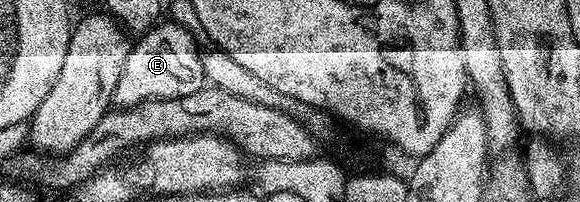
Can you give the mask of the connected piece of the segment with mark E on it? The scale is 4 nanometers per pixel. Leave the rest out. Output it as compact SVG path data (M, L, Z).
M160 22L138 36L136 43L139 44L128 50L121 77L117 80L114 102L120 108L136 107L150 99L180 99L203 90L201 47L181 24Z

